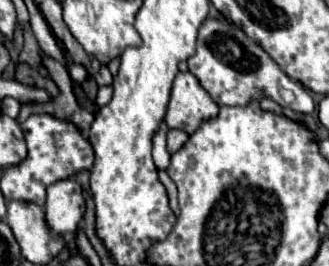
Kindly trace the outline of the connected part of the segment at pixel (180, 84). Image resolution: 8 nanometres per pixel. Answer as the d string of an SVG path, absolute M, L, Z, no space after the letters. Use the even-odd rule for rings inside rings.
M180 71L172 85L170 103L164 117L166 125L192 133L204 119L216 115L216 111L218 105L212 101L200 81L190 71Z

